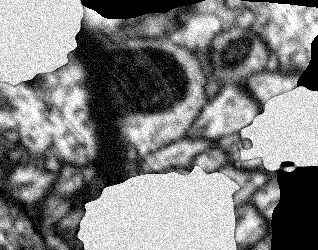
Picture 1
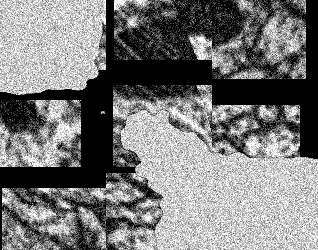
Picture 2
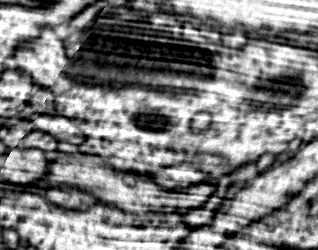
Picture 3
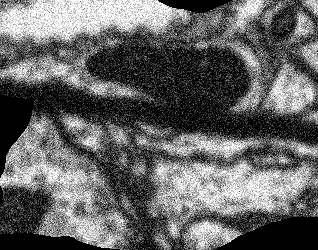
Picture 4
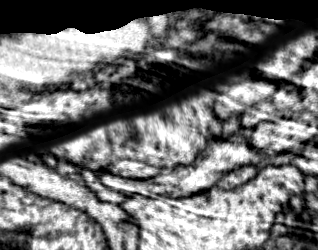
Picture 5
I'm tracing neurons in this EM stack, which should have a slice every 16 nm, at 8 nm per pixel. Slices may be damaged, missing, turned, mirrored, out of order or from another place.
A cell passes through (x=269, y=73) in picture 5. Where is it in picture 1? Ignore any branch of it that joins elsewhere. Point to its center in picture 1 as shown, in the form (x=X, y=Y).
(x=231, y=112)

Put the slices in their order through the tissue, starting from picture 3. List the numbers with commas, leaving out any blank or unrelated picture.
3, 5, 2, 4, 1

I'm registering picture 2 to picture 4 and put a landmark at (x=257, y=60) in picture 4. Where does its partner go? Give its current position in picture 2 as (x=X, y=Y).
(x=249, y=3)

